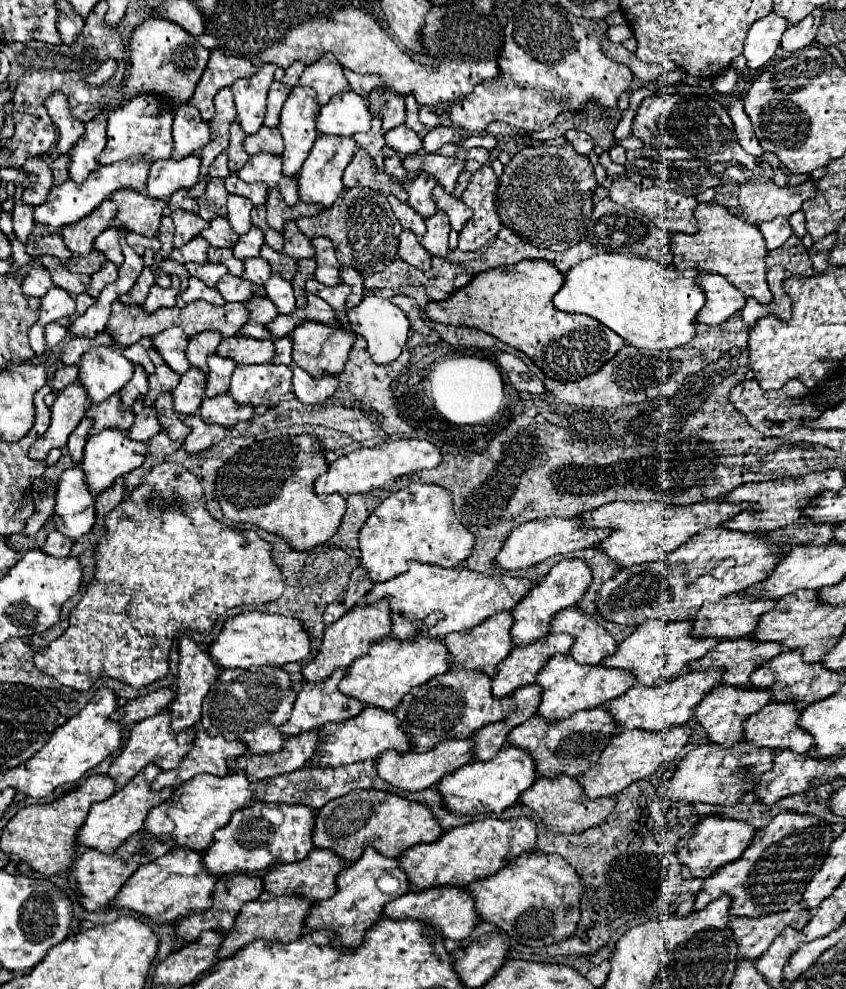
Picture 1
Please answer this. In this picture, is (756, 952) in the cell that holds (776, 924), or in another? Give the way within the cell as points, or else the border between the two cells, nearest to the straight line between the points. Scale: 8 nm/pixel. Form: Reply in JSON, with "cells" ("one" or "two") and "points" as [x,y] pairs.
{"cells":"one","points":[[767,935]]}

